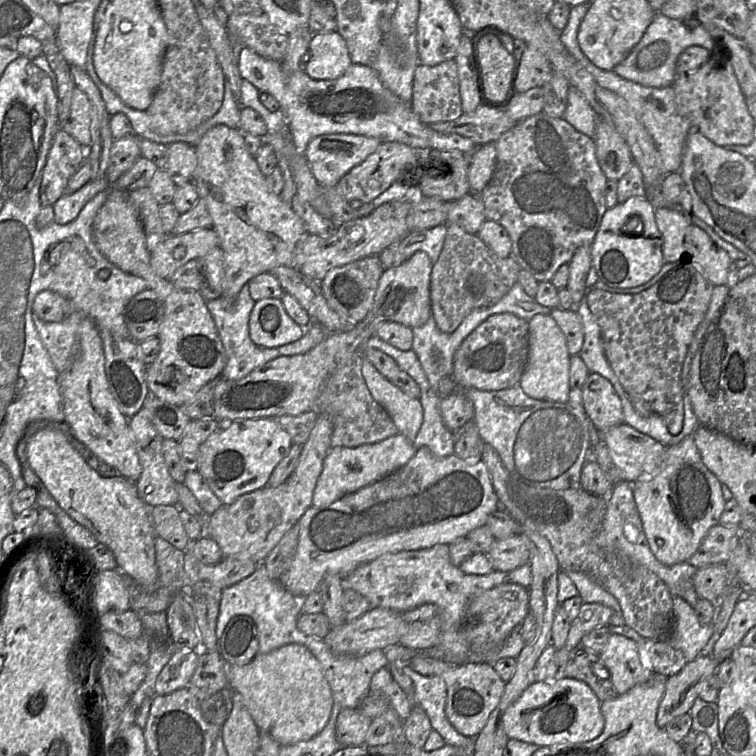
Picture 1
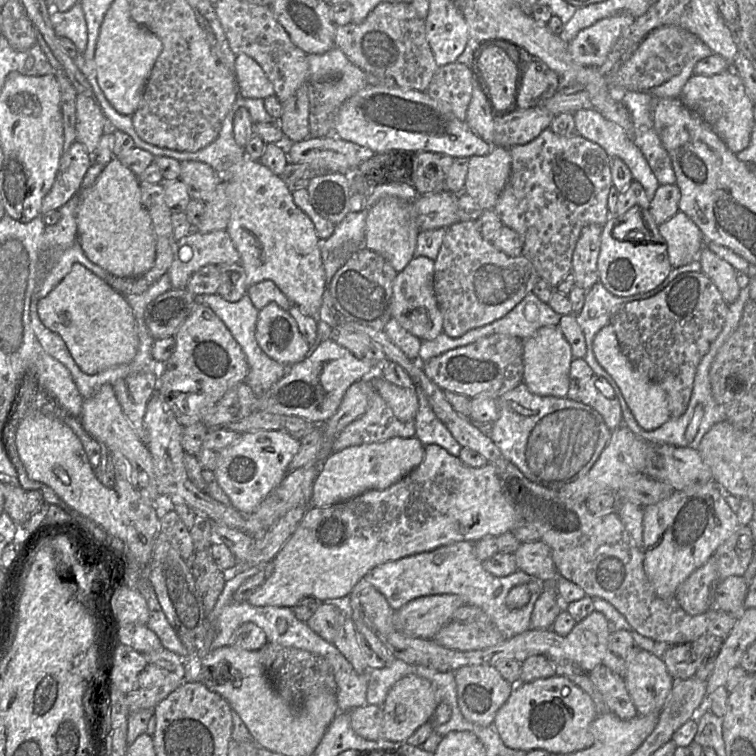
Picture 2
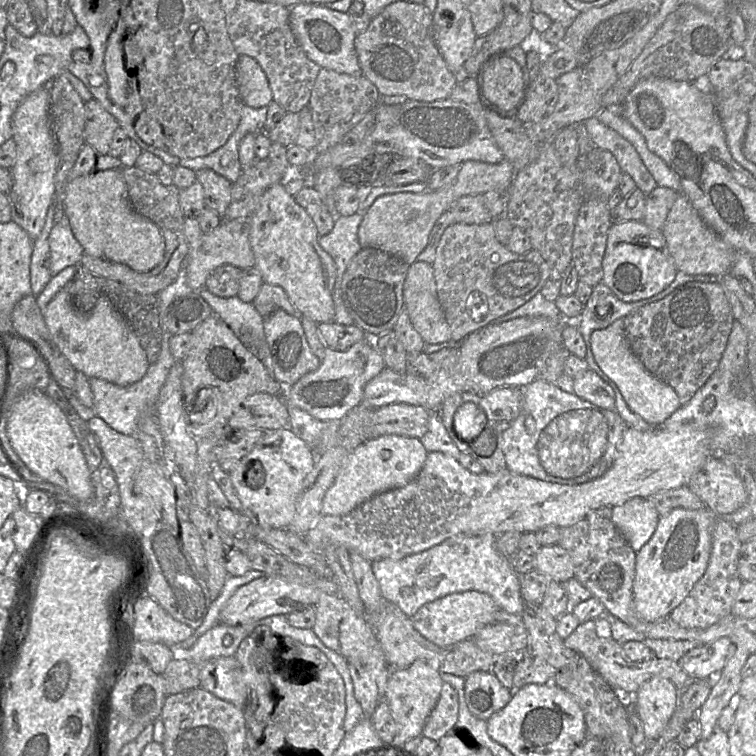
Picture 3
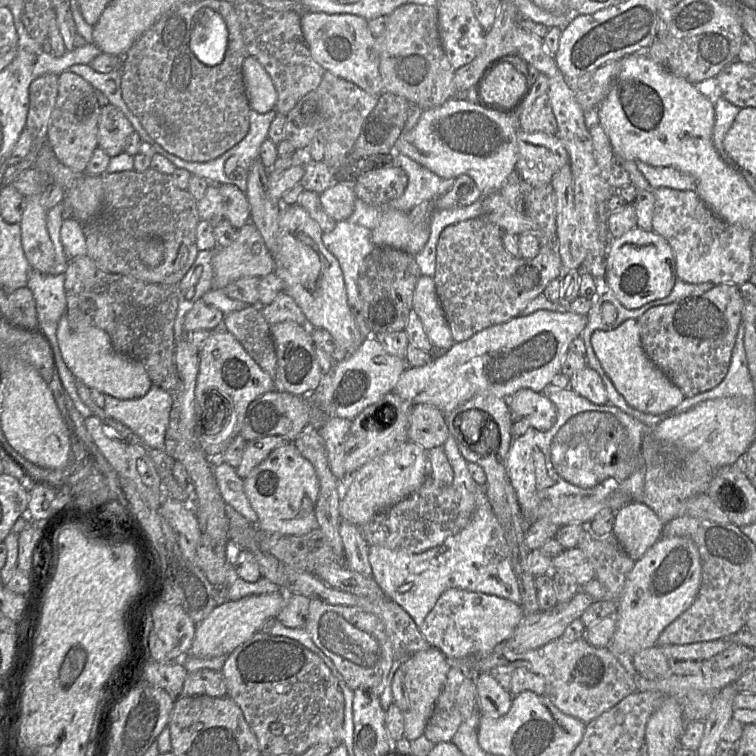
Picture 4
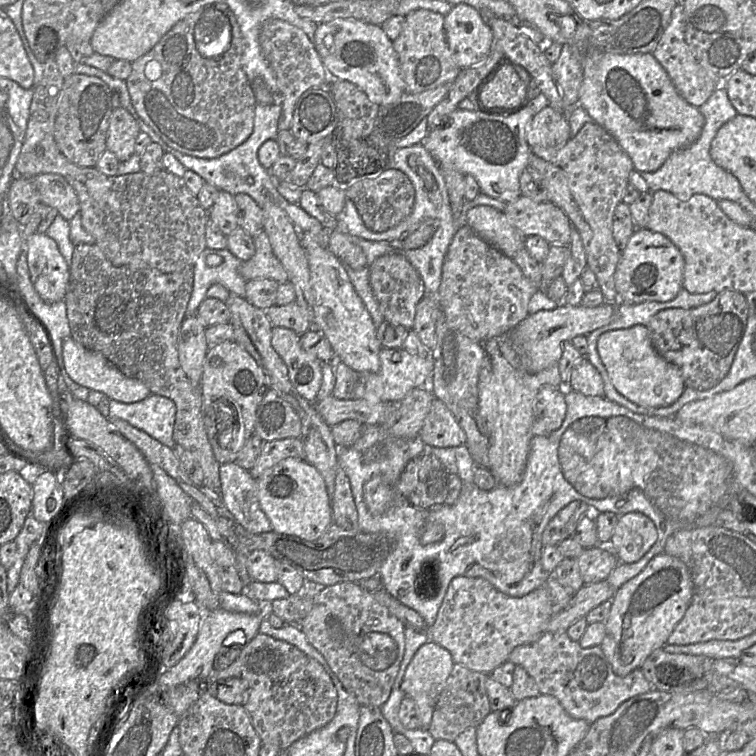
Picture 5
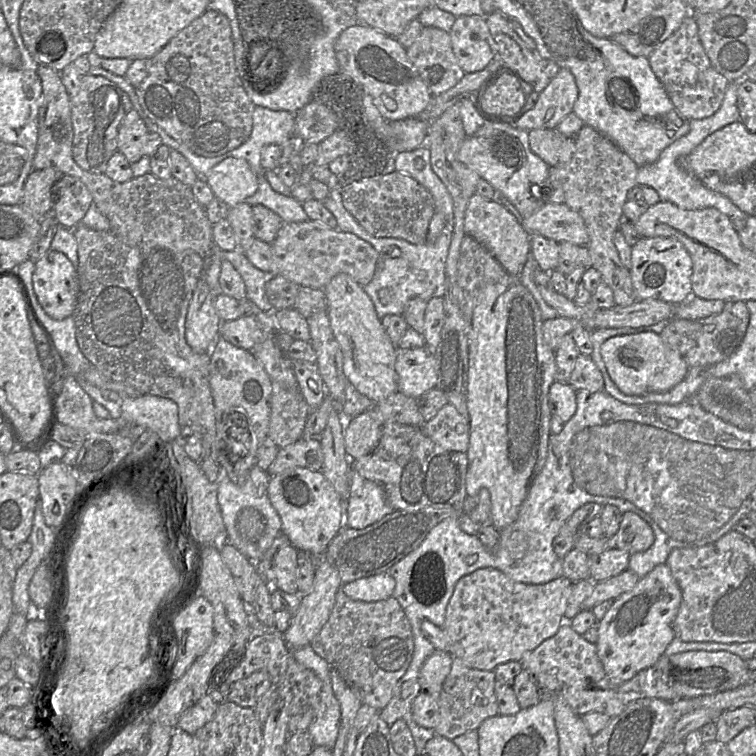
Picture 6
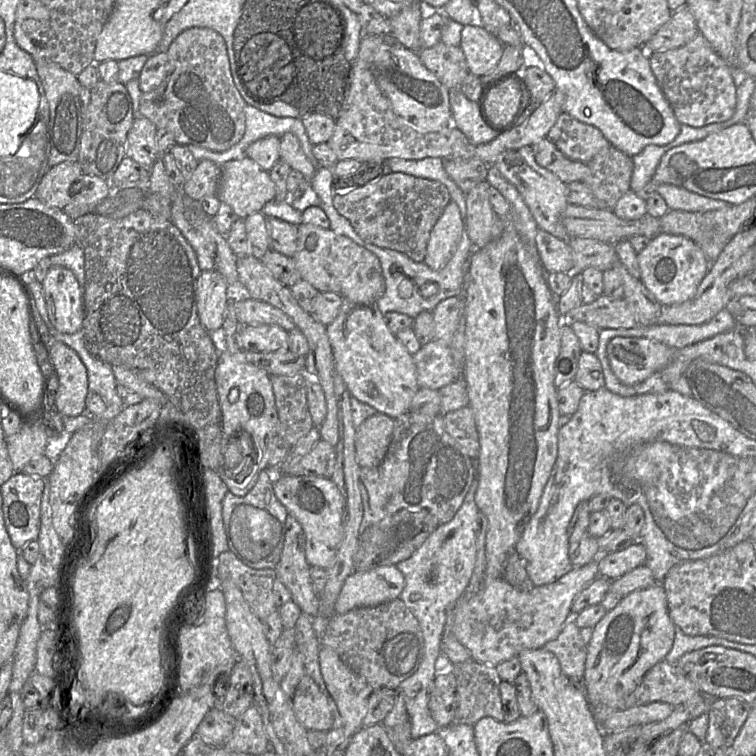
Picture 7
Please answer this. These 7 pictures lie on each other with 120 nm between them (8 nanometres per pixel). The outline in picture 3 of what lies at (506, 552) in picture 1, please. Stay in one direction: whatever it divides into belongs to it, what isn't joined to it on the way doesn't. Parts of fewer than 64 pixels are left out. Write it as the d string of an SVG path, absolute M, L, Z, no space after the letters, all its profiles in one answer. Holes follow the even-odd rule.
M559 545L542 546L535 554L534 570L557 582L565 582L574 578L572 558Z

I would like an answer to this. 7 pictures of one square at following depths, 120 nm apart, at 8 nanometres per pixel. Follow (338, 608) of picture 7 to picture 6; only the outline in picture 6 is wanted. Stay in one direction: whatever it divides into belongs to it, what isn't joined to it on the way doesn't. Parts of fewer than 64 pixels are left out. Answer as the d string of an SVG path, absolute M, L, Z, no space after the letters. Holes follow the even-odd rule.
M385 572L343 584L342 590L352 600L375 602L392 597L395 586L395 579Z

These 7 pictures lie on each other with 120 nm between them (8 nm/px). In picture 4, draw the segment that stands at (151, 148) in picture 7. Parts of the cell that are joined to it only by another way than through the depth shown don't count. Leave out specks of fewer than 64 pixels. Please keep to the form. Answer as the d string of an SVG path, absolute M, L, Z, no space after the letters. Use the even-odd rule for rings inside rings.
M115 105L101 107L98 122L98 146L110 157L125 151L128 137L135 131L124 113Z

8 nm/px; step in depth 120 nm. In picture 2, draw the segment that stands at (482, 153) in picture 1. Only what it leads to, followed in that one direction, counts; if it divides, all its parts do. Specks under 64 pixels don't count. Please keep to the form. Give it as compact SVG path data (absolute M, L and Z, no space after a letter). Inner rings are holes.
M492 146L489 154L469 158L463 192L473 198L482 210L493 209L510 171L509 149Z

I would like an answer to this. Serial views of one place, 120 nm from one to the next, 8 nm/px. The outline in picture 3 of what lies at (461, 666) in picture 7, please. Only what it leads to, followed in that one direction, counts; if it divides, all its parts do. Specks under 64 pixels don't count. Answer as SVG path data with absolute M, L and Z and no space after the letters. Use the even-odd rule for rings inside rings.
M443 683L440 698L425 722L422 735L439 741L456 724L458 711L459 698L457 691L449 683Z

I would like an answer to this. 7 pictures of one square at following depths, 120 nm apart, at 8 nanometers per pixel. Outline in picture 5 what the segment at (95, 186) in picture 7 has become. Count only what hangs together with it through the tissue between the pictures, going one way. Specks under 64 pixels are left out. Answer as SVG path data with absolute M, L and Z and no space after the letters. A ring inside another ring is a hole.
M39 174L32 177L40 200L55 208L65 220L70 221L79 211L80 204L73 187L59 174Z

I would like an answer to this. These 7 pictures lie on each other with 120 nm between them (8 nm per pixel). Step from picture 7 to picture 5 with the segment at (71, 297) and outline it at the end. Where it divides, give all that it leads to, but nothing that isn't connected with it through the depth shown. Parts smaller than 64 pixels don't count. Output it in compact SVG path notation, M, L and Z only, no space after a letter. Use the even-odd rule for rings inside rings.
M35 233L25 239L28 270L39 296L47 302L64 300L70 277L70 266L56 242L46 233Z

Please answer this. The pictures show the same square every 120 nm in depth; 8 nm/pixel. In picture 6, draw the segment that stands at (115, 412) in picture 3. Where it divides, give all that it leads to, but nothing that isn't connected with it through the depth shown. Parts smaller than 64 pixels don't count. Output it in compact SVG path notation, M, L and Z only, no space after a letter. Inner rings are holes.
M151 394L122 397L121 418L152 430L162 442L186 439L180 432L178 406L168 398Z

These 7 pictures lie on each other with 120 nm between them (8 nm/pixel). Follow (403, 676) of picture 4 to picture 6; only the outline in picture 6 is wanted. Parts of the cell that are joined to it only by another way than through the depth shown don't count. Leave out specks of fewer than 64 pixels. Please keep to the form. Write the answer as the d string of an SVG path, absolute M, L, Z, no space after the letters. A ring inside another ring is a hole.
M435 649L420 670L421 691L440 694L445 679L450 673L452 662L453 656L450 653Z

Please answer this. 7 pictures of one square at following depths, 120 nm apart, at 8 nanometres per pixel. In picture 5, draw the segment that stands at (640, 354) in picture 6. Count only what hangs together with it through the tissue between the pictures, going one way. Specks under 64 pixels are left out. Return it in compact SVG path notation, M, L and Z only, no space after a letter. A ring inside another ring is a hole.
M645 325L606 332L599 337L597 349L615 389L635 404L649 407L669 406L686 388L680 370L654 349Z

